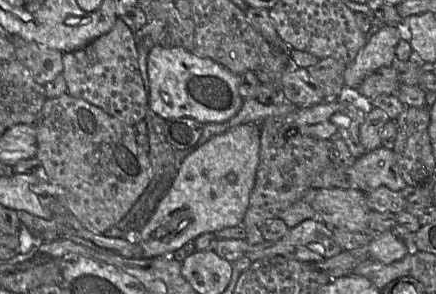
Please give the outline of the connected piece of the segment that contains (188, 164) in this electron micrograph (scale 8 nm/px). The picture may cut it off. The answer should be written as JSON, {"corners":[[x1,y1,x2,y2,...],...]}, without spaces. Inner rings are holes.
{"corners":[[247,123,212,137,187,155,178,166,155,211,134,230,135,241,142,249,143,258,170,257,184,244,193,242,198,236,241,225,255,184,259,150,260,126,256,123],[231,175,236,175,235,182,229,180]]}

